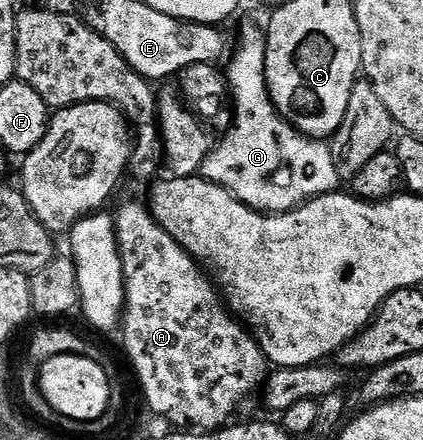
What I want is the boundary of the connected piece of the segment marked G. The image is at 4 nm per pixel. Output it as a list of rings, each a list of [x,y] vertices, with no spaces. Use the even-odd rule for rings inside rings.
[[[247,25],[239,37],[239,46],[230,54],[231,62],[225,65],[229,101],[235,105],[235,122],[231,130],[216,144],[203,163],[201,176],[206,181],[225,187],[238,201],[244,201],[251,209],[260,213],[287,213],[303,202],[324,193],[333,193],[340,188],[341,169],[332,146],[326,140],[307,137],[279,116],[267,90],[265,79],[265,51],[267,38],[264,30],[255,25]]]

